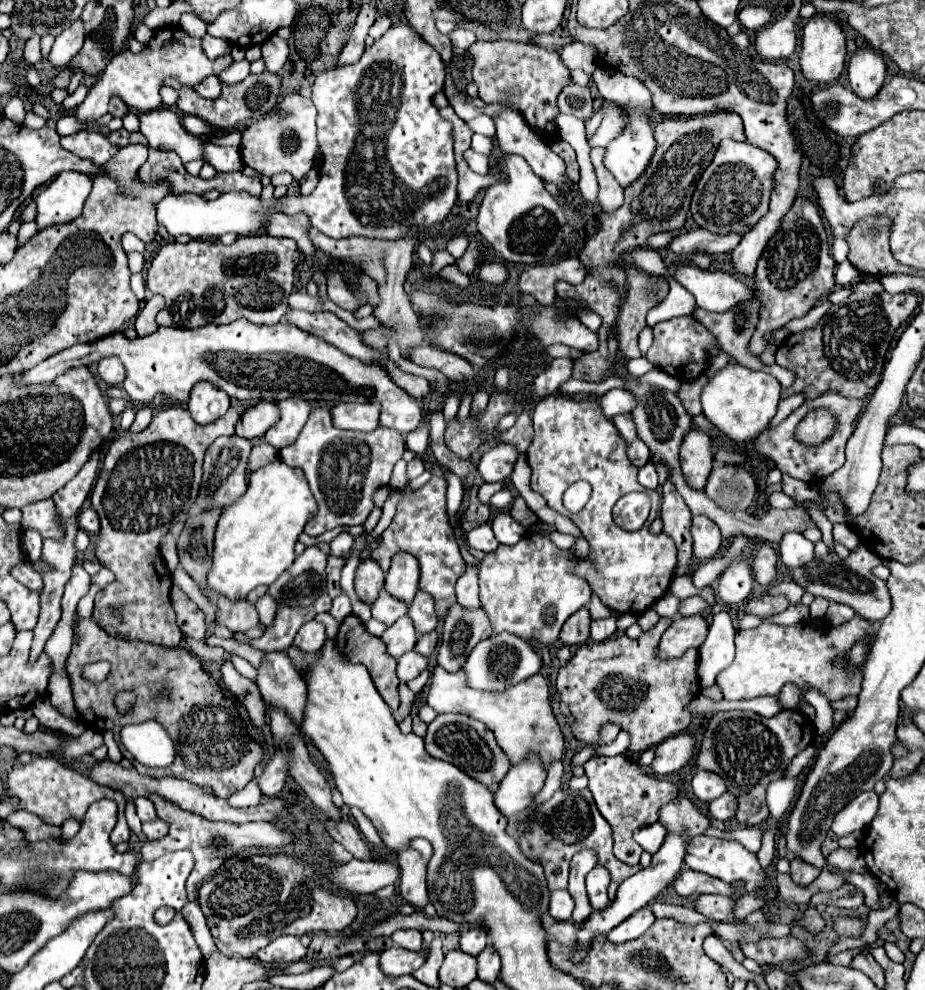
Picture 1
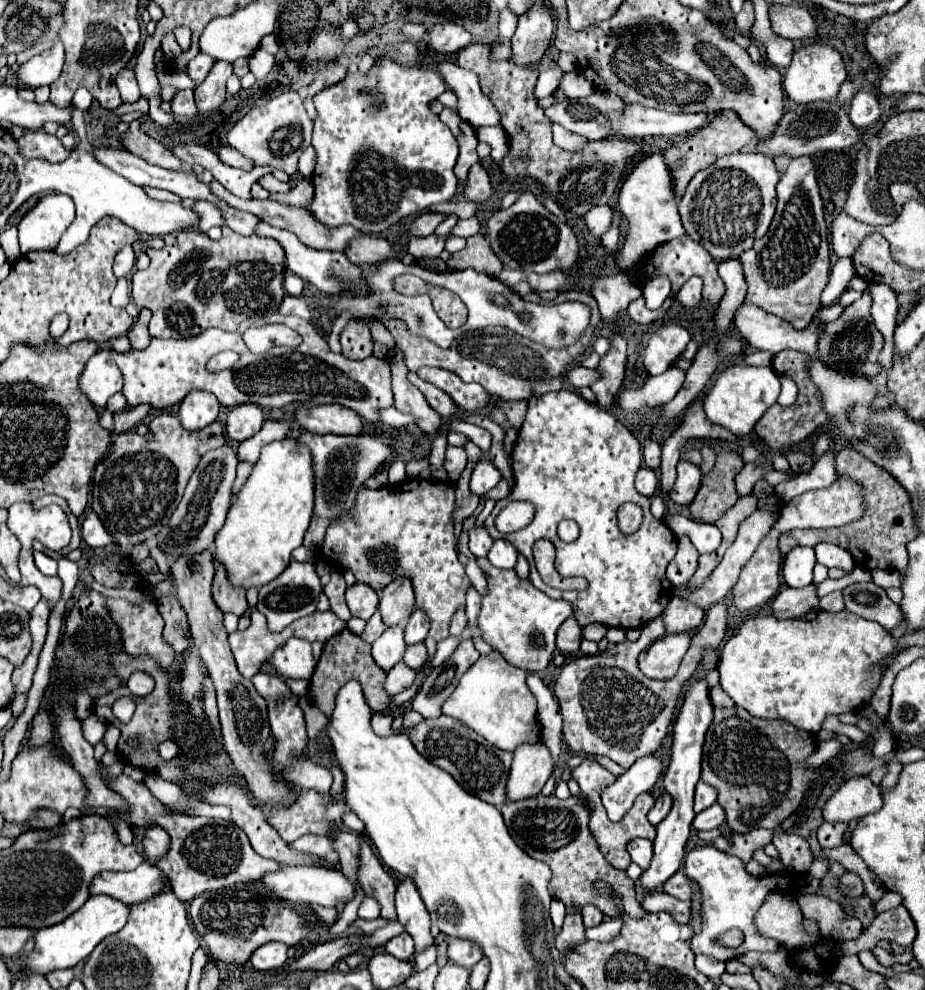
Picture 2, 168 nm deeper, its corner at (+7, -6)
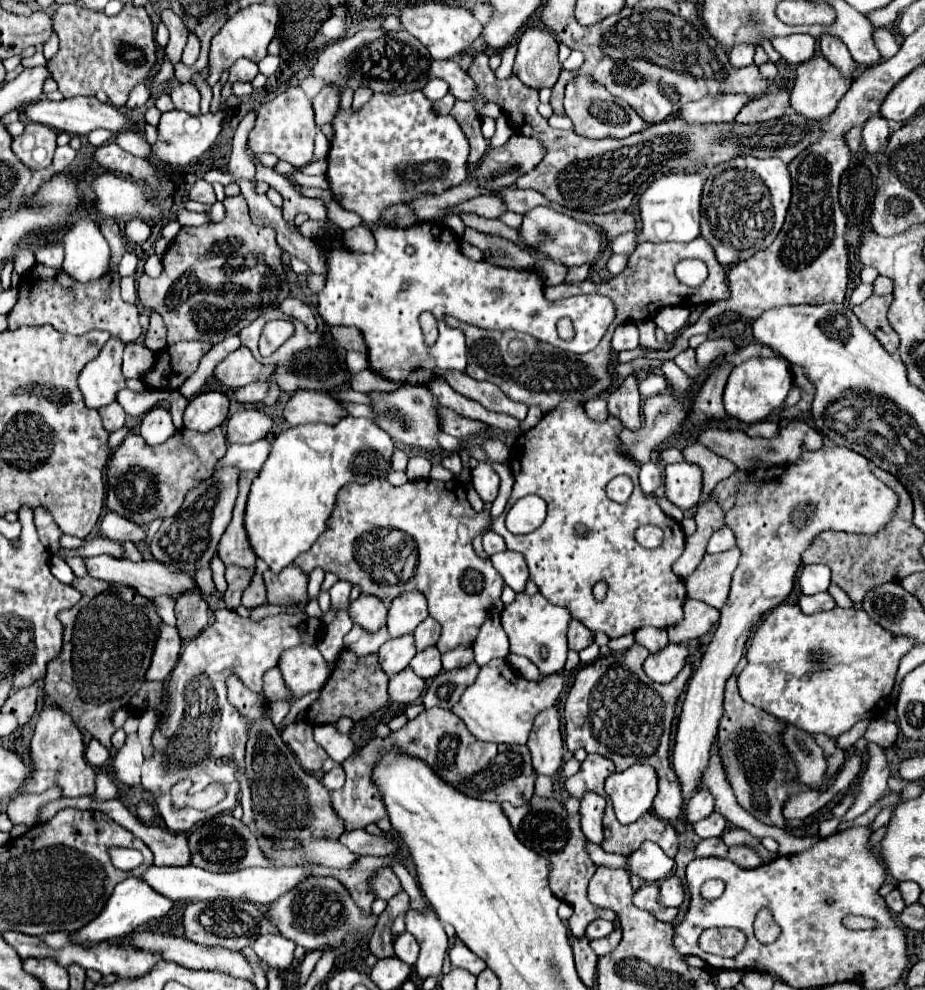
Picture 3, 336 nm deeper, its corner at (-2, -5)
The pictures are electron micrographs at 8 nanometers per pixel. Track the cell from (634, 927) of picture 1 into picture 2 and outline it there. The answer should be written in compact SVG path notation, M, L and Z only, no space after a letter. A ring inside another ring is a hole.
M613 918L613 920L605 920L601 922L601 926L595 928L587 928L585 938L587 940L595 940L595 942L611 942L621 930L621 920Z

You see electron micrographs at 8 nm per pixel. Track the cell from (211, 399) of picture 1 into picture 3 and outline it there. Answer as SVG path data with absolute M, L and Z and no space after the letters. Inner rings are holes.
M202 391L190 399L184 411L184 427L192 431L210 431L228 417L228 397L220 391Z

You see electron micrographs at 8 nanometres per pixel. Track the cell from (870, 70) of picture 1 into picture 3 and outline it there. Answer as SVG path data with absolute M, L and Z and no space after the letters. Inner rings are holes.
M876 113L874 117L870 117L862 129L862 137L864 137L864 145L868 153L878 153L884 151L888 137L890 137L890 129L888 129L888 121Z

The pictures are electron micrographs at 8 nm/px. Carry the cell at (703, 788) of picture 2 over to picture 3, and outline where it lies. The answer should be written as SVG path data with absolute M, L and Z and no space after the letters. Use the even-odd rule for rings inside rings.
M706 787L698 789L692 799L686 803L686 811L684 811L684 819L688 823L696 823L704 817L708 817L714 811L714 797L710 797L710 791L706 791Z

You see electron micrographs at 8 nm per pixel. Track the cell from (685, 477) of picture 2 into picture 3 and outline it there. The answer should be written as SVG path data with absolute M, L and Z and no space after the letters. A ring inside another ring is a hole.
M674 463L664 469L666 497L680 509L690 509L700 503L702 469L690 463Z

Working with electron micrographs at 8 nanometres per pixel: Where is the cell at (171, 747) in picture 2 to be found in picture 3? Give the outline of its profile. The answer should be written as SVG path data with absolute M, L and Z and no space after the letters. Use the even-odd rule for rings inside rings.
M216 609L216 621L198 637L184 643L176 669L170 673L166 713L162 717L158 733L152 735L154 755L144 763L142 769L142 787L154 795L158 811L170 831L184 833L198 821L206 821L222 811L230 811L236 807L236 795L240 791L234 777L236 765L224 765L222 759L228 757L244 767L248 725L234 707L228 707L224 691L226 677L236 673L248 689L262 693L262 675L268 669L276 667L278 655L284 649L302 643L314 645L322 629L322 621L318 617L308 617L304 611L296 615L278 613L262 619L260 623L252 623L240 617L236 611ZM182 779L192 781L188 795L206 789L210 783L222 783L226 789L226 797L208 811L196 811L192 807L174 809L170 801L170 789Z

